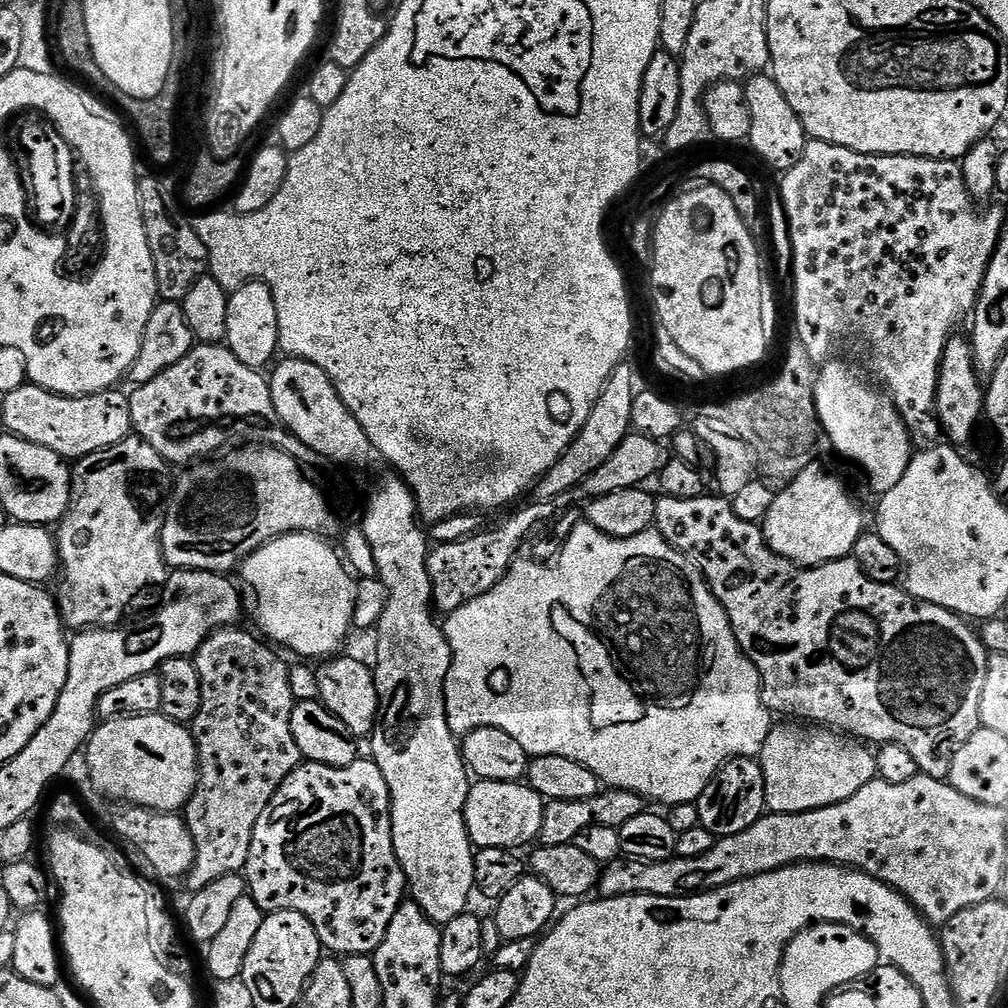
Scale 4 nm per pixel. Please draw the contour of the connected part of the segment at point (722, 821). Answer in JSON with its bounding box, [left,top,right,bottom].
[695,756,766,838]

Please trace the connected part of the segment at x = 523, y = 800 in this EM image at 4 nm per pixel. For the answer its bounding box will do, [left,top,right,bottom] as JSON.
[464,780,545,850]

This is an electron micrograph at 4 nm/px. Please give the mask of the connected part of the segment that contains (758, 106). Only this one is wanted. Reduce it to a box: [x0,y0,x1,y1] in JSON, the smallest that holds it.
[744,74,806,173]

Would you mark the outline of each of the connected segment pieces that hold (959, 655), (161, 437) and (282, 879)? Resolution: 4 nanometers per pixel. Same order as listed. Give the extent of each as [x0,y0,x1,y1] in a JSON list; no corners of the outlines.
[[654,494,990,780],[128,343,276,466],[244,758,406,956]]

